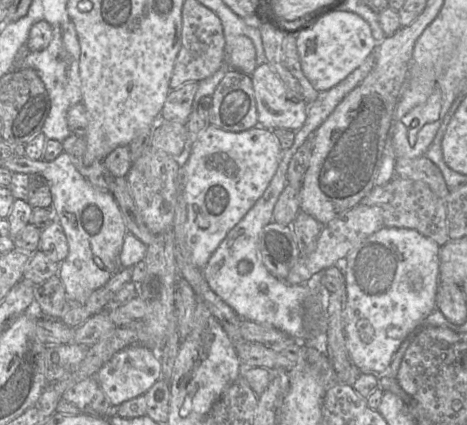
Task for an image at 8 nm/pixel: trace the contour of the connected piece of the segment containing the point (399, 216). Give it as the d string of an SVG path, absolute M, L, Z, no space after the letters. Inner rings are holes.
M395 176L391 182L394 185L394 197L389 203L382 205L384 227L414 229L434 240L440 247L445 245L450 240L445 200L434 194L424 182L399 176Z

